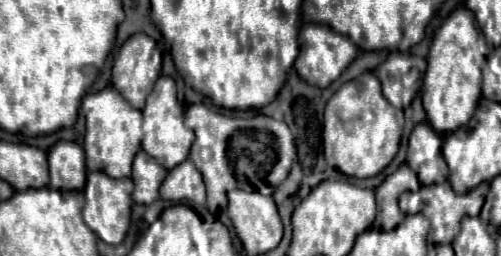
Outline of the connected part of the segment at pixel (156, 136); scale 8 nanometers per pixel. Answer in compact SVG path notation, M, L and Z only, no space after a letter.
M161 76L155 82L155 86L147 98L147 106L141 109L141 114L143 114L143 122L141 122L141 148L139 151L142 149L149 156L153 156L167 170L171 170L173 166L187 160L189 146L193 144L193 132L183 124L183 108L177 102L177 88L175 88L173 78Z

